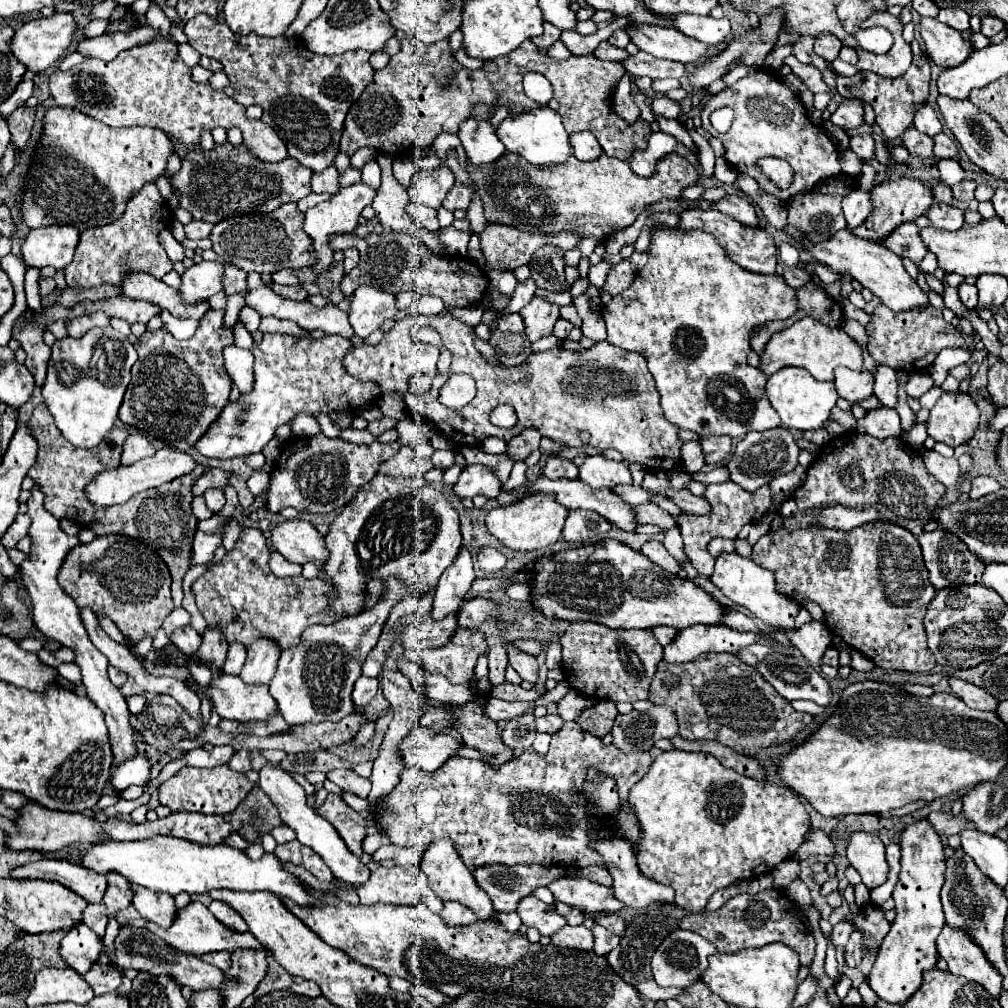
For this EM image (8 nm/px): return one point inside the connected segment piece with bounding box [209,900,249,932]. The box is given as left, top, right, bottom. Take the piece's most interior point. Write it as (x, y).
(224, 912)

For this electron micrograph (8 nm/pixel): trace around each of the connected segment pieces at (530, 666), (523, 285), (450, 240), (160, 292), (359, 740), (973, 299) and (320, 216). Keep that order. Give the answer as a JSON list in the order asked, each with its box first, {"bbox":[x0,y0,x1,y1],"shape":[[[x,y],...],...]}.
[{"bbox":[505,642,537,684],"shape":[[[505,642],[505,650],[507,650],[507,656],[509,656],[509,664],[517,670],[517,674],[523,680],[529,680],[529,682],[535,684],[537,682],[537,660],[535,660],[535,656],[517,650],[509,642]]]},{"bbox":[489,278,537,335],"shape":[[[527,278],[525,282],[519,282],[519,284],[517,284],[517,288],[515,288],[515,292],[513,292],[513,296],[511,296],[509,306],[507,306],[504,311],[498,312],[495,321],[491,326],[489,325],[491,332],[490,335],[496,330],[501,316],[503,316],[503,314],[511,314],[511,312],[519,312],[525,304],[529,304],[529,300],[533,298],[535,290],[537,290],[537,286],[535,286],[533,278]]]},{"bbox":[441,226,469,256],"shape":[[[453,226],[441,230],[441,244],[445,246],[447,254],[453,256],[467,256],[467,244],[469,244],[469,230],[455,230]]]},{"bbox":[121,274,209,320],"shape":[[[125,274],[125,282],[121,284],[121,290],[127,298],[135,300],[147,300],[157,304],[163,310],[169,310],[173,316],[187,316],[193,320],[201,320],[205,312],[209,310],[207,302],[201,302],[197,306],[187,306],[181,302],[175,288],[163,284],[161,280],[153,278],[151,274]]]},{"bbox":[353,722,375,746],"shape":[[[373,722],[365,724],[365,726],[357,732],[357,736],[353,738],[353,744],[355,744],[355,746],[365,746],[365,744],[373,738],[373,732],[375,732],[375,724],[373,724]]]},{"bbox":[959,284,977,308],"shape":[[[961,284],[959,286],[959,300],[967,306],[967,308],[975,308],[977,306],[977,288],[973,284]]]},{"bbox":[305,184,375,274],"shape":[[[353,184],[347,188],[341,188],[329,202],[321,202],[319,206],[307,210],[305,214],[305,232],[311,236],[313,247],[317,257],[316,265],[311,268],[315,274],[319,274],[321,270],[327,270],[333,262],[334,251],[327,246],[327,238],[331,234],[347,234],[353,232],[357,228],[357,220],[361,216],[361,210],[371,204],[375,198],[375,190],[367,184]]]}]

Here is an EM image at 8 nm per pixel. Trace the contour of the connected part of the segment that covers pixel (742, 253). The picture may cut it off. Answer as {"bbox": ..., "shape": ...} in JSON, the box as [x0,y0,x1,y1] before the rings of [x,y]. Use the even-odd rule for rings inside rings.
{"bbox":[677,210,777,274],"shape":[[[685,210],[685,212],[681,212],[681,224],[677,228],[681,228],[681,230],[701,228],[701,230],[711,232],[717,238],[717,242],[727,250],[729,258],[733,262],[737,262],[739,266],[743,266],[745,270],[759,272],[759,274],[773,274],[775,272],[777,248],[775,248],[773,236],[765,228],[741,226],[739,222],[735,222],[735,218],[729,218],[729,216],[721,214],[719,210]]]}

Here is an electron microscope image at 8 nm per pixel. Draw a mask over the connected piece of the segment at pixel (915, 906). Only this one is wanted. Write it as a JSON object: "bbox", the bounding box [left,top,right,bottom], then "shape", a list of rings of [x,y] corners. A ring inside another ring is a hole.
{"bbox":[869,820,945,1004],"shape":[[[917,820],[909,824],[901,834],[901,874],[895,886],[895,910],[897,916],[889,934],[879,946],[877,960],[869,972],[871,990],[889,1004],[905,1004],[907,998],[921,986],[921,974],[937,964],[935,940],[945,924],[939,892],[945,880],[945,856],[943,840],[929,826],[929,820]]]}

